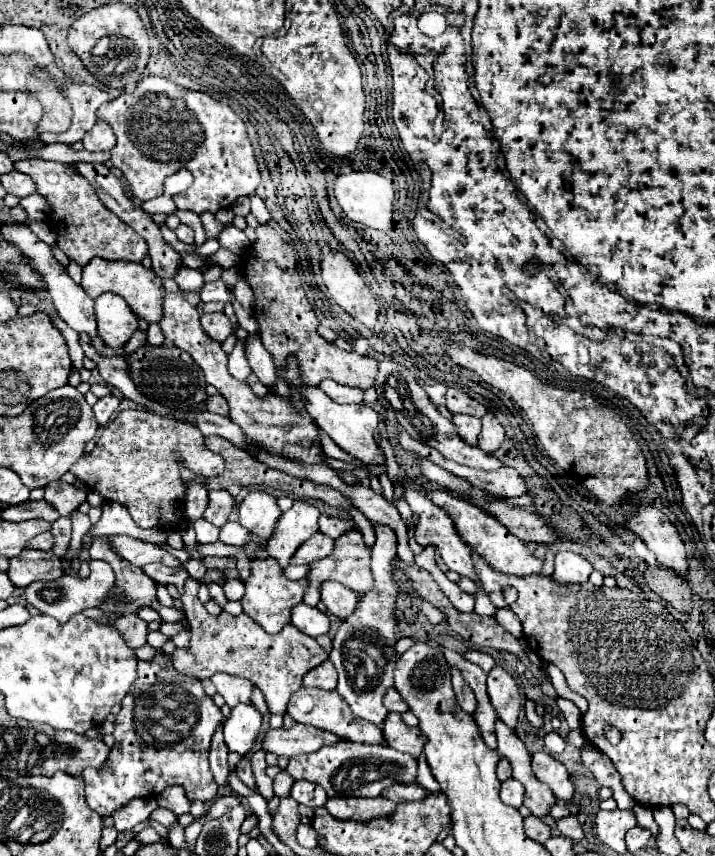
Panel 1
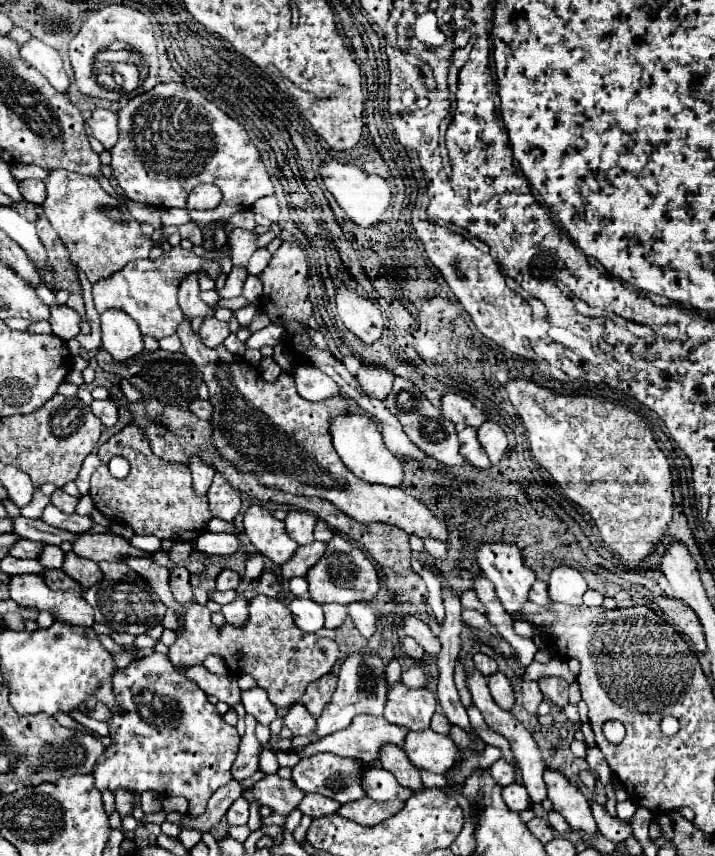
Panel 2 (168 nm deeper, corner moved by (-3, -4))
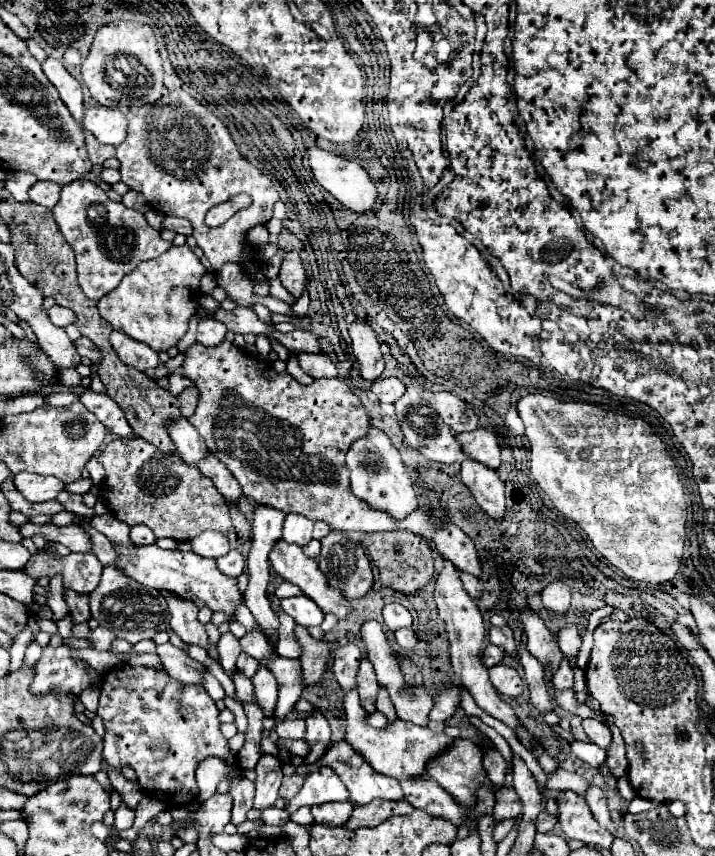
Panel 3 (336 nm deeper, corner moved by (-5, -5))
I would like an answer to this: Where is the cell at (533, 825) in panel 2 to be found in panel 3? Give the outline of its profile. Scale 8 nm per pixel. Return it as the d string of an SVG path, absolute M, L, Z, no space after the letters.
M542 811L536 819L536 829L538 833L550 833L558 823L558 813L548 813L548 811Z

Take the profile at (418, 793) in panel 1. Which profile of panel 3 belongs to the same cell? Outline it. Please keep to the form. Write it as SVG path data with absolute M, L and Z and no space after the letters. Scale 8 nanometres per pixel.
M344 739L332 743L332 745L326 749L324 757L316 763L298 767L296 773L304 775L308 772L314 772L316 769L320 769L320 767L330 767L330 769L342 779L342 783L344 783L344 785L348 787L348 791L350 791L350 801L352 801L354 805L364 805L364 803L368 803L368 801L372 801L372 799L394 799L394 801L396 801L396 799L402 799L400 783L398 783L394 777L386 777L386 775L382 775L382 773L376 773L376 771L368 765L368 761L364 761L364 757L360 757L360 753L356 753L356 749L352 749L352 745L348 745L348 741L344 741Z

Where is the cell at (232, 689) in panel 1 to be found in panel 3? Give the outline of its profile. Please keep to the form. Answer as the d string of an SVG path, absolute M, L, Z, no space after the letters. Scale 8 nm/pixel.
M172 643L156 645L156 653L160 655L160 659L166 667L166 673L170 677L174 677L182 683L200 683L202 681L202 673L206 671L204 665L194 661L188 653L180 651Z

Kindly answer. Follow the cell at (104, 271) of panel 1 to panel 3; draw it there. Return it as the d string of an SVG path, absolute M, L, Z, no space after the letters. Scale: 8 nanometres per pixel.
M188 245L182 247L170 247L168 251L164 251L160 257L144 261L142 265L138 265L132 273L124 275L124 279L120 281L120 285L104 295L98 301L98 309L100 315L118 331L126 333L128 337L142 341L146 345L150 345L154 351L166 351L170 347L174 347L188 331L188 323L190 319L196 315L196 307L198 307L198 299L202 295L200 291L200 279L204 277L206 269L200 263L200 259L192 253L192 249Z

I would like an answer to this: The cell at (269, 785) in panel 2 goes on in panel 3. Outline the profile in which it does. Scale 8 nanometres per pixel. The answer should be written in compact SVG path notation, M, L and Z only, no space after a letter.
M298 773L286 775L284 781L282 781L282 787L280 787L280 797L286 799L286 801L290 801L300 791L302 783L304 783L304 775L298 775Z

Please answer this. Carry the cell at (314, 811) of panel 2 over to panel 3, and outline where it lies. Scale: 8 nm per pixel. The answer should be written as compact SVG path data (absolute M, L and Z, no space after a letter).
M350 801L342 803L324 803L312 807L314 821L320 825L332 825L332 827L342 827L348 821L348 815L352 815L354 805Z

